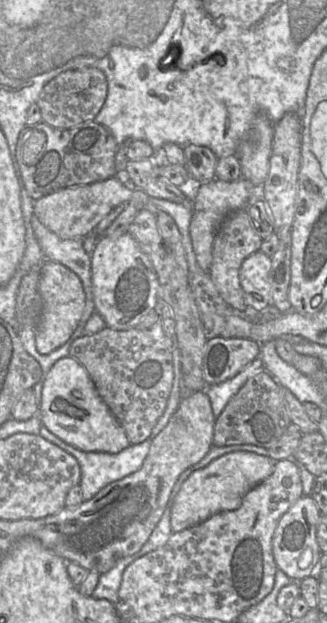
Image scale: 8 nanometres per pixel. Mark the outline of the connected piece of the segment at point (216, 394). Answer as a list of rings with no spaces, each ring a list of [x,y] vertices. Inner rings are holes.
[[[258,357],[235,377],[220,384],[207,385],[205,393],[209,397],[214,416],[219,416],[230,399],[239,391],[246,381],[261,371],[265,370]]]

